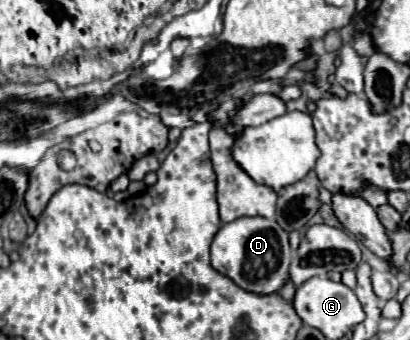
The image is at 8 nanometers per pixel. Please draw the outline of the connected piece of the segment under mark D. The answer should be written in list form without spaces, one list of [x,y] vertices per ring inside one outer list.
[[[245,216],[223,224],[211,244],[211,266],[223,276],[231,278],[239,288],[257,296],[281,292],[281,288],[289,282],[289,262],[291,248],[287,232],[275,220],[261,216]]]

